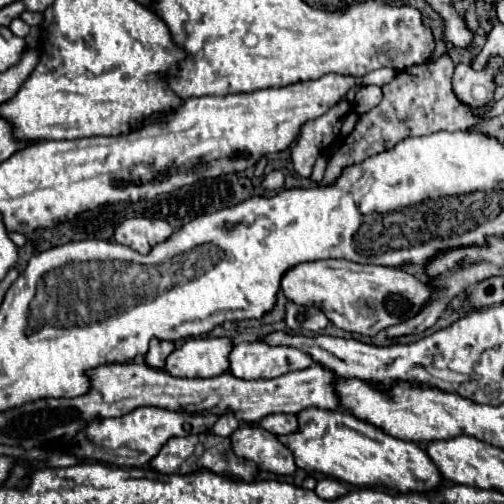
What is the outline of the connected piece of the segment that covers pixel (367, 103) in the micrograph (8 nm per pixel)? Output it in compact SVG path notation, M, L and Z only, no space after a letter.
M375 85L363 86L353 95L353 109L363 115L371 111L382 100L383 94L381 87Z

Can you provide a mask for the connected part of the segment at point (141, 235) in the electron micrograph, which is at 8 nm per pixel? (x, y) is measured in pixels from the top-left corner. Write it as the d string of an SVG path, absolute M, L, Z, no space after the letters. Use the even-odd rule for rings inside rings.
M147 217L127 219L123 225L119 225L119 229L115 229L117 243L127 245L141 255L147 255L155 245L167 241L171 235L173 227L167 221Z

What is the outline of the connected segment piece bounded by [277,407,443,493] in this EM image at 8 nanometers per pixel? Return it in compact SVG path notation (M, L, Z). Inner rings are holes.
M309 407L297 413L299 429L277 439L293 453L295 465L307 473L323 473L357 487L387 487L399 493L407 489L437 489L441 485L439 469L423 453L423 447L385 435L381 429L341 411Z

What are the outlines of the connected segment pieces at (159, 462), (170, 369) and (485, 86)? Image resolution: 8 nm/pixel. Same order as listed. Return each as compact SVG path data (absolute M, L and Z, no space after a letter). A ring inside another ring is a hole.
M201 433L201 435L191 435L191 437L173 437L161 447L161 451L149 461L149 465L165 475L185 475L185 473L205 467L219 475L227 475L227 477L243 479L243 481L253 481L257 477L255 463L237 457L231 449L229 437L219 437L213 433Z
M225 337L209 339L187 339L179 349L175 349L167 359L163 371L173 377L215 377L227 371L227 353L231 351L233 341Z
M495 57L487 71L477 73L471 69L471 65L457 63L455 71L453 71L455 95L471 107L483 107L487 101L491 101L491 93L495 89L493 77L501 65L503 65L503 61L499 61L499 57Z

